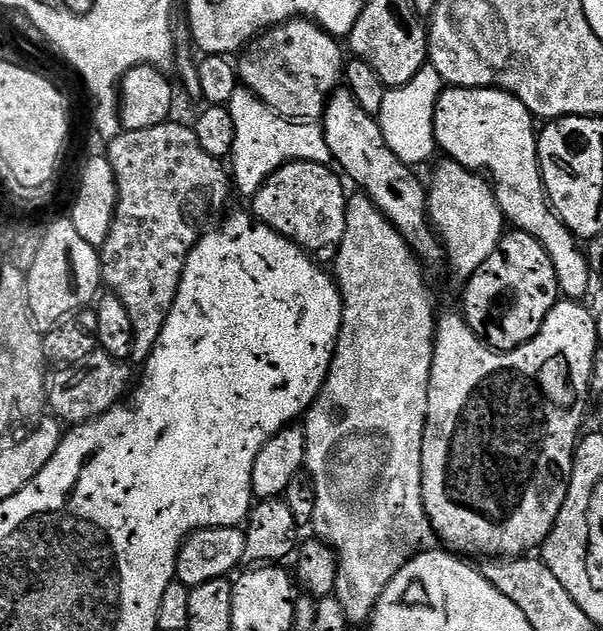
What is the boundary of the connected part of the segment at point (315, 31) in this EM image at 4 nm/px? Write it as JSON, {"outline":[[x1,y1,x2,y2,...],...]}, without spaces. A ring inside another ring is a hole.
{"outline":[[313,20,283,21,281,25,265,30,246,46,236,61,238,76,245,88,252,90,281,117,318,123,326,112,331,93,339,88,344,77,344,56,338,45,341,44]]}

